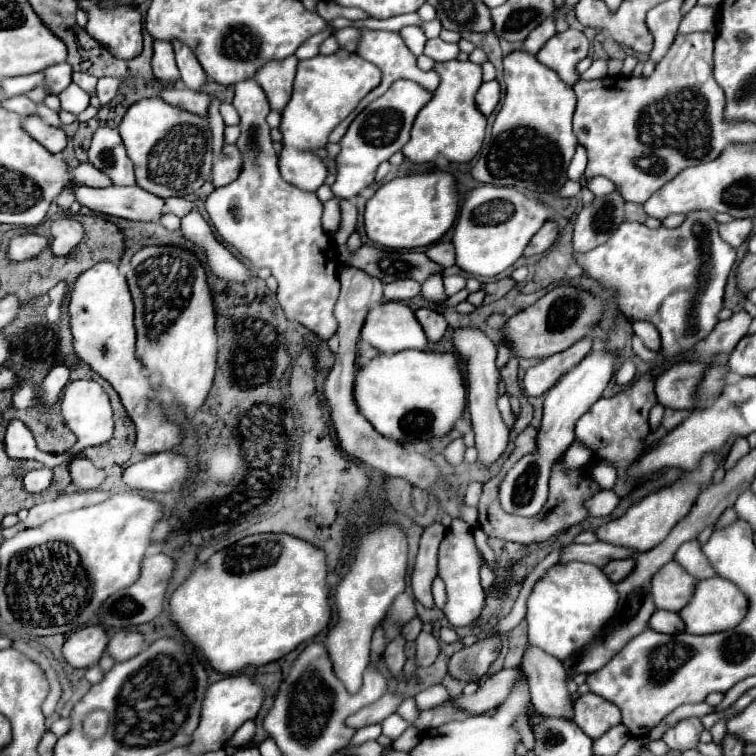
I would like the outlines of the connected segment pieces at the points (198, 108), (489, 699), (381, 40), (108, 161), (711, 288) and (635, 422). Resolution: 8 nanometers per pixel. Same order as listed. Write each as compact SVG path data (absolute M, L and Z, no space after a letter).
M175 85L175 87L169 87L169 89L161 91L161 97L173 107L179 107L183 111L189 111L189 113L195 113L195 115L207 119L211 99L205 93L191 91L187 87L183 87L183 85Z
M501 669L499 673L495 673L493 677L483 681L483 685L479 687L479 691L475 695L459 695L457 703L461 703L463 709L479 715L487 709L499 707L509 697L511 689L519 683L519 679L521 679L521 671Z
M359 29L359 33L361 33L361 39L359 39L359 47L357 47L357 53L359 53L359 57L363 57L363 59L369 59L373 65L377 65L379 69L381 69L381 73L383 73L383 77L381 77L381 83L379 83L379 87L375 87L363 101L361 101L361 105L363 107L367 107L367 103L371 103L373 99L377 99L379 95L383 95L389 87L391 87L391 83L393 81L397 81L397 79L411 79L411 81L415 81L415 83L419 83L419 85L423 85L423 87L427 87L429 91L435 91L437 89L437 85L439 85L439 75L435 75L435 71L421 71L419 67L417 67L417 59L415 59L415 55L407 49L407 45L405 45L405 41L403 41L403 37L397 33L397 31L373 31L373 29Z
M97 129L89 147L89 161L95 169L103 171L113 185L135 185L133 163L115 129Z
M691 211L675 229L663 225L649 229L643 223L623 221L603 245L575 255L575 259L589 277L615 293L615 303L625 319L651 321L657 327L661 335L659 353L665 363L679 359L707 365L695 391L693 409L705 409L709 401L721 395L729 373L727 353L703 359L693 353L693 347L719 323L717 315L723 309L725 285L737 259L737 251L719 237L719 223L713 211Z
M659 365L655 367L649 375L641 377L635 385L627 387L625 391L605 399L601 397L583 417L579 417L577 425L575 425L575 435L577 439L581 439L585 445L591 447L591 451L595 453L595 459L607 459L611 463L617 465L617 483L615 483L615 491L619 493L619 497L625 497L633 485L627 481L625 477L625 469L643 453L645 445L643 439L649 433L649 409L657 403L655 395L653 395L653 377L659 375L661 369L667 369L669 365Z

